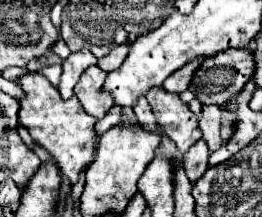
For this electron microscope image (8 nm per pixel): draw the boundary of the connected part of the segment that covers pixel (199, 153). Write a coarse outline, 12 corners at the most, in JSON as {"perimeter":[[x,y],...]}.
{"perimeter":[[199,140],[183,154],[183,168],[191,182],[205,174],[209,150]]}

